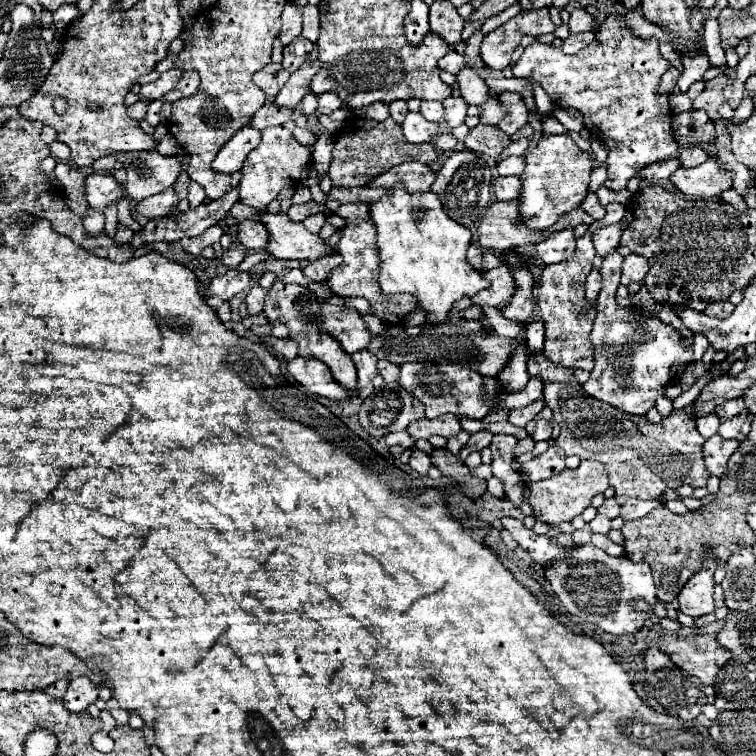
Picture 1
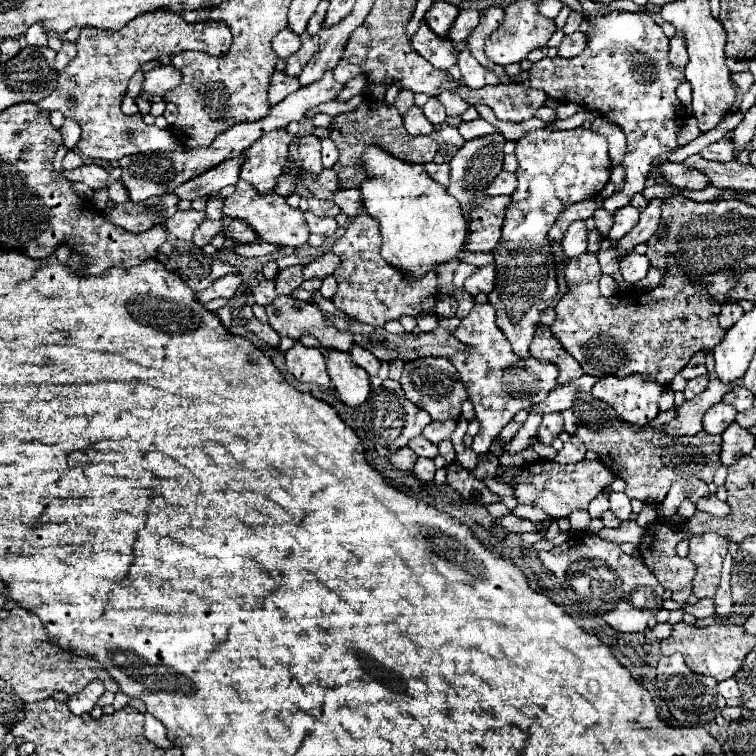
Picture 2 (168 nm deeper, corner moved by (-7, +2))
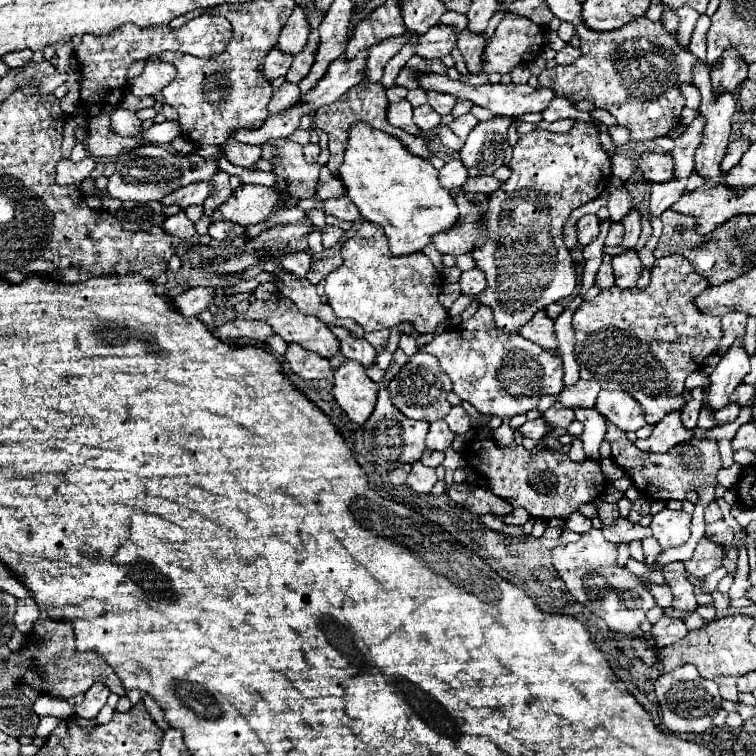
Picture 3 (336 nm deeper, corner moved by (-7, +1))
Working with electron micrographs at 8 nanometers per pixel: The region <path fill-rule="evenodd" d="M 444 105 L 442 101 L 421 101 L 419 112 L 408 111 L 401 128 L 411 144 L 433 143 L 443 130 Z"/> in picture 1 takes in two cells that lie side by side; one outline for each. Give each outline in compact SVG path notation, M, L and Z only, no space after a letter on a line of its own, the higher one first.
M421 101L420 114L426 120L444 124L444 113L442 101Z
M408 111L401 128L404 138L411 144L433 143L443 130L443 124L426 120L419 112Z

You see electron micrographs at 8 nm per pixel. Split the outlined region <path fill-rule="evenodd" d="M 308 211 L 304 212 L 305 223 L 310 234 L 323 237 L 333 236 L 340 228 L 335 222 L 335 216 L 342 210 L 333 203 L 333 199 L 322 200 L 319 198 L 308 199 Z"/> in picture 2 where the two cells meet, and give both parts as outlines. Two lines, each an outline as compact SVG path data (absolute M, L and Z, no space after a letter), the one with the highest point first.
M319 198L308 199L308 211L315 216L335 218L342 210L333 203L333 199L322 200Z
M309 211L304 212L304 219L310 234L329 237L333 236L337 229L340 228L337 222L335 222L335 218L315 216L315 214L311 214Z

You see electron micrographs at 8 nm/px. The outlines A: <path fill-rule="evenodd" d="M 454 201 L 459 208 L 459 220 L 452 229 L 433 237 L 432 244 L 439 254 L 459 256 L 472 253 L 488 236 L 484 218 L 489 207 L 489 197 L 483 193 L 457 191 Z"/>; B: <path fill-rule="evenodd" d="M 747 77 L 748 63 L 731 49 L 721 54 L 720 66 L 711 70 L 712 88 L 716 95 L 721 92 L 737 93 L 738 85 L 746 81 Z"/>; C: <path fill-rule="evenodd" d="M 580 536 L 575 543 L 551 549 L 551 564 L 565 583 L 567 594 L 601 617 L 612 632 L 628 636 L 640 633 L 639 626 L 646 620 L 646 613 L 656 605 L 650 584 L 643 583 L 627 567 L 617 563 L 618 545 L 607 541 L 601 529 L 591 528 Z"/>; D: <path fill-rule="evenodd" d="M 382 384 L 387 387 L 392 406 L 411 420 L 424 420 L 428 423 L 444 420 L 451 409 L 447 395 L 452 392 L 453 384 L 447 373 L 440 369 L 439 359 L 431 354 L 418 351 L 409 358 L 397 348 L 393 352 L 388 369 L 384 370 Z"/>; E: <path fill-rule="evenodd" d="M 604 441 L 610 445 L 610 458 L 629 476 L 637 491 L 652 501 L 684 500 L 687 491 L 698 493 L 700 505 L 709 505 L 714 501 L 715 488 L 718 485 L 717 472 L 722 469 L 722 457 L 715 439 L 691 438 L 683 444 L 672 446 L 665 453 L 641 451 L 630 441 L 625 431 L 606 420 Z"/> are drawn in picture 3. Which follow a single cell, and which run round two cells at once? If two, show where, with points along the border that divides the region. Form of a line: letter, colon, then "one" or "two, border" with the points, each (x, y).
A: one
B: one
C: one
D: two, border (409, 358), (398, 372), (386, 386)
E: one

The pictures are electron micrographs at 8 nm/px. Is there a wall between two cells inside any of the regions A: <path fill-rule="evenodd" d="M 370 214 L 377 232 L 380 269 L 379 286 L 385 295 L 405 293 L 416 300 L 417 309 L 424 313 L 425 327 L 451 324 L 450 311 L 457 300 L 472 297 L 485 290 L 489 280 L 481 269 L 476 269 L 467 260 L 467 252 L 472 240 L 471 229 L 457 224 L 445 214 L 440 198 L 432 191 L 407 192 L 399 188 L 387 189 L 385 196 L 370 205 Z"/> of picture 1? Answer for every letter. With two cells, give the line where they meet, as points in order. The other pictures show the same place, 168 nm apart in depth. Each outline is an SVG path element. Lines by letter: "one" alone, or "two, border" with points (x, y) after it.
A: one

